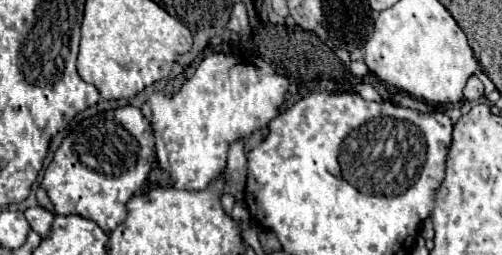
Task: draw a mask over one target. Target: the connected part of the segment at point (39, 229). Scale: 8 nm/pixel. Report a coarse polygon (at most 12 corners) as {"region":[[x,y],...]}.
{"region":[[41,206],[27,208],[25,218],[41,236],[49,236],[53,214]]}

